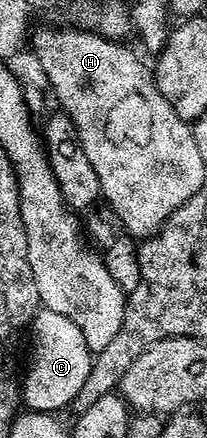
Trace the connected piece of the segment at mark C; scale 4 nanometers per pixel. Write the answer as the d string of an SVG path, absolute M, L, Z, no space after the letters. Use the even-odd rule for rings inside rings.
M44 308L35 314L30 333L35 346L31 349L31 366L21 377L22 404L37 413L54 414L55 409L67 409L91 370L93 354L87 348L85 335L81 335L81 327L77 327L73 319Z

